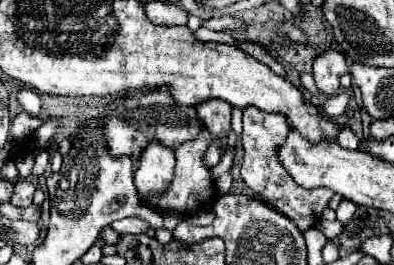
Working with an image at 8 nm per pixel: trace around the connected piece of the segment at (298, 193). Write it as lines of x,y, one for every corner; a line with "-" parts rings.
244,109
242,179
252,191
256,191
256,195
264,203
272,205
274,209
280,209
280,213
286,213
286,217
292,219
300,231
306,231
322,217
322,211
328,207
328,201
332,199
332,191
324,187
304,189
296,181
292,181
292,175
282,167
278,159
278,151
284,145
286,137
288,123
284,121
284,117
280,117
280,113
260,113
258,109

